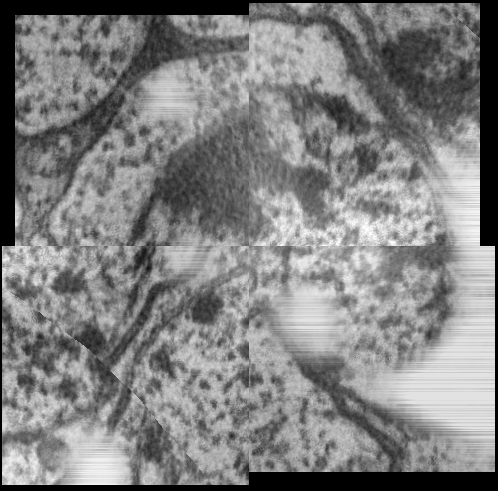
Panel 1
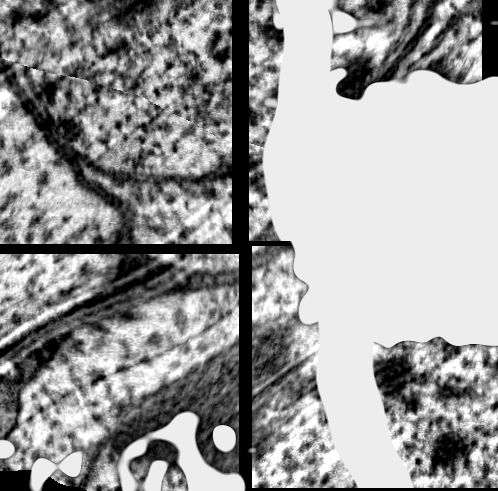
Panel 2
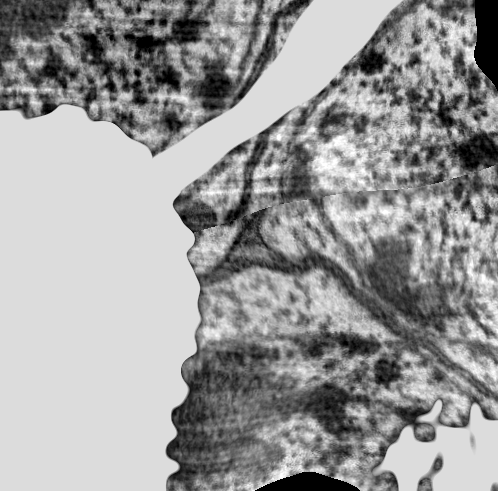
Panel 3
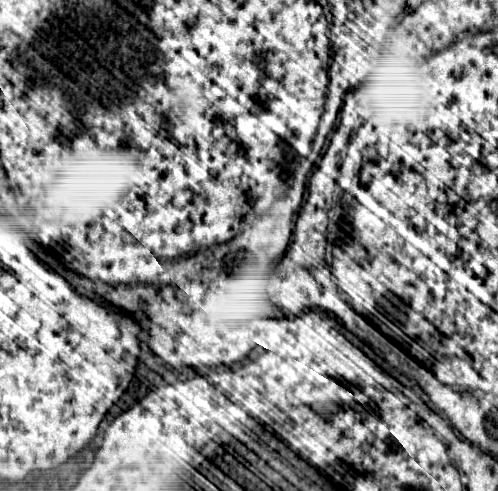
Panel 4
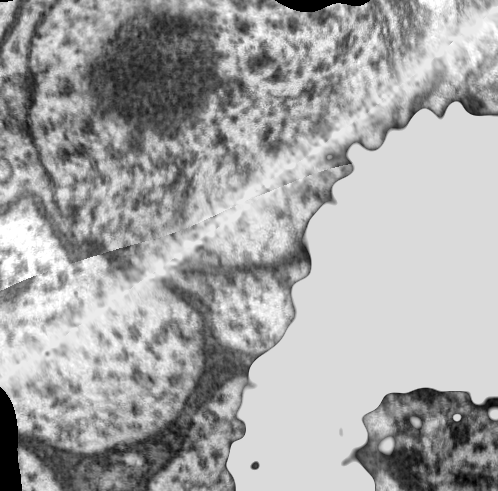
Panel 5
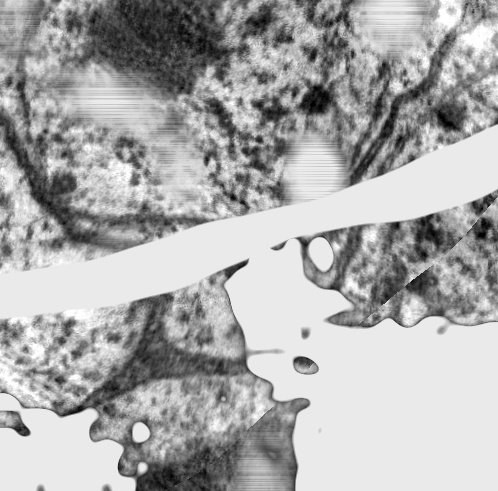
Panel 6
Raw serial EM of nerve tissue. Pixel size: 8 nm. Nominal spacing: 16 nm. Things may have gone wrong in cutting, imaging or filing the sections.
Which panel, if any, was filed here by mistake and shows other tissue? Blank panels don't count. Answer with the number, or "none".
none

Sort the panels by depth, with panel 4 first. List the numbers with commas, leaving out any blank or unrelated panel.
4, 3, 6, 1, 5, 2

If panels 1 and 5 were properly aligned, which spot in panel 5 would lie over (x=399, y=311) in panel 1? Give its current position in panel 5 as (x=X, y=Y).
(x=148, y=190)

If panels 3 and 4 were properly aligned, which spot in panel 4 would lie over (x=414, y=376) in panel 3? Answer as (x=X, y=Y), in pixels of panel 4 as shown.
(x=395, y=422)

